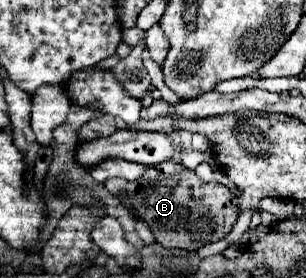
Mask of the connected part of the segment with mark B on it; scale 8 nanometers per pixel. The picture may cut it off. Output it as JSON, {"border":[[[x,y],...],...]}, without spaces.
{"border":[[[175,160],[151,166],[149,174],[137,182],[111,178],[105,186],[117,198],[121,192],[127,192],[129,204],[149,224],[155,240],[159,240],[165,248],[181,248],[191,252],[209,242],[217,242],[231,230],[239,216],[237,204],[227,186],[217,182],[201,182],[193,170],[187,170]]]}

